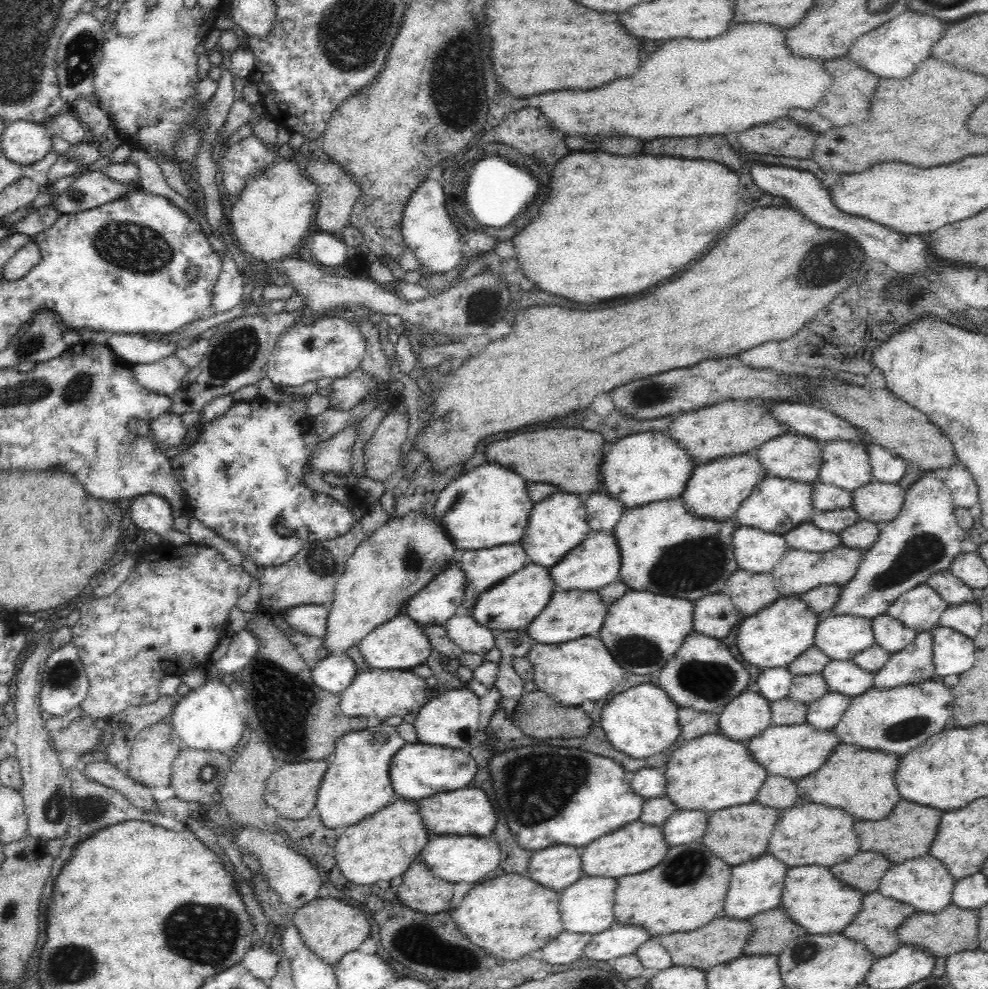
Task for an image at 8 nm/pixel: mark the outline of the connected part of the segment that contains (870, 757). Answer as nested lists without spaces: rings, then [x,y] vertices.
[[[842,742],[834,748],[830,756],[832,758],[828,758],[828,762],[820,770],[796,780],[796,785],[812,798],[812,802],[848,810],[856,818],[862,820],[888,818],[894,806],[902,800],[894,784],[900,758],[892,752],[865,749]]]

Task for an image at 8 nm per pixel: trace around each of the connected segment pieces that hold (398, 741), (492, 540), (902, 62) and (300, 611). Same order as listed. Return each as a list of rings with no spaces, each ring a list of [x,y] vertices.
[[[371,723],[366,730],[343,734],[335,742],[335,758],[320,782],[313,809],[320,815],[320,821],[330,829],[341,831],[392,801],[394,789],[388,764],[404,745],[405,741],[398,735],[397,728],[388,723]]]
[[[484,464],[484,466],[478,466],[476,470],[461,475],[457,480],[450,482],[438,494],[433,516],[442,523],[448,537],[456,545],[456,550],[480,550],[518,542],[526,532],[533,506],[534,503],[528,496],[526,482],[516,472],[506,470],[498,464]]]
[[[908,9],[877,27],[858,37],[851,44],[846,56],[860,68],[876,76],[906,78],[924,59],[931,56],[930,49],[945,34],[949,25],[944,24],[939,18],[918,14]]]
[[[300,604],[284,610],[281,615],[292,628],[309,635],[324,639],[328,605]]]

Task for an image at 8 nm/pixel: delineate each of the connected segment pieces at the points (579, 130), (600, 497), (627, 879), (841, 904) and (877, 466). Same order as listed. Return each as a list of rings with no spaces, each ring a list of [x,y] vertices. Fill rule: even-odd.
[[[740,24],[710,40],[670,40],[646,56],[634,76],[614,80],[602,88],[540,94],[538,110],[546,116],[552,130],[578,138],[632,136],[650,140],[658,136],[728,134],[784,118],[790,108],[814,108],[830,84],[830,76],[822,70],[822,62],[818,60],[792,56],[784,44],[784,32],[777,26]]]
[[[593,492],[585,501],[585,514],[590,531],[612,533],[624,512],[624,506],[608,494]]]
[[[700,840],[688,848],[670,847],[666,858],[650,870],[616,879],[613,924],[642,926],[652,938],[700,929],[722,912],[732,867],[704,848]]]
[[[796,866],[786,874],[782,906],[790,919],[806,928],[808,934],[840,934],[860,912],[862,898],[862,892],[836,880],[824,866]]]
[[[872,442],[866,448],[872,468],[871,483],[894,484],[902,480],[907,463],[900,456]]]

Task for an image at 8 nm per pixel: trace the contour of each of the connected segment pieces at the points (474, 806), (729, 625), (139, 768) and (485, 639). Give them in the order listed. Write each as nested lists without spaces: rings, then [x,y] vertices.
[[[474,787],[460,788],[452,792],[434,794],[416,801],[420,807],[422,821],[430,836],[436,835],[476,835],[487,837],[496,828],[496,814],[484,790]]]
[[[708,594],[694,604],[694,632],[712,638],[728,636],[739,625],[738,620],[743,618],[726,594]]]
[[[160,721],[136,736],[129,756],[128,775],[144,786],[171,785],[171,766],[183,744],[168,721]]]
[[[458,612],[445,622],[446,634],[463,652],[484,655],[495,647],[494,631],[476,622],[472,614]]]

